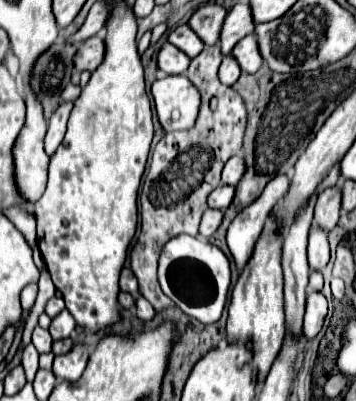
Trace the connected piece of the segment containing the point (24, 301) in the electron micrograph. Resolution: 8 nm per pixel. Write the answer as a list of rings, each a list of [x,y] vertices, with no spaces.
[[[27,284],[21,292],[21,306],[23,310],[31,310],[31,306],[35,304],[35,298],[37,298],[37,284]]]

